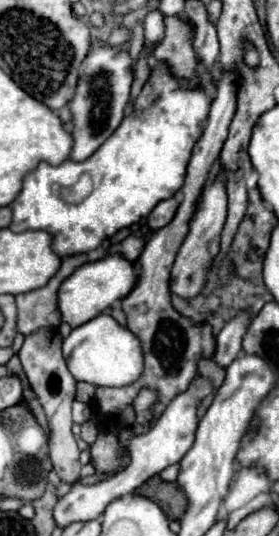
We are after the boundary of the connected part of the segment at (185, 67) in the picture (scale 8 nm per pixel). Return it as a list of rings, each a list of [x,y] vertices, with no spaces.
[[[164,16],[164,40],[154,50],[154,56],[158,60],[164,60],[178,78],[186,78],[194,86],[198,64],[196,64],[196,54],[194,54],[192,40],[194,40],[194,32],[192,32],[192,24],[190,24],[188,18],[184,18],[184,16]]]

